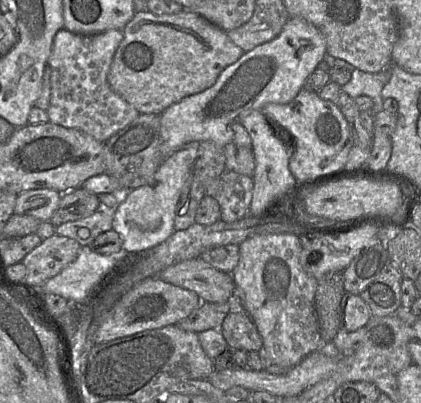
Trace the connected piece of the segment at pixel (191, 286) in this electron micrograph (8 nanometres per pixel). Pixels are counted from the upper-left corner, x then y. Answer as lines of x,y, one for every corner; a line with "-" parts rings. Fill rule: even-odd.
200,257
176,262
164,268
158,277
196,293
202,302
225,303
235,291
230,274
217,270

